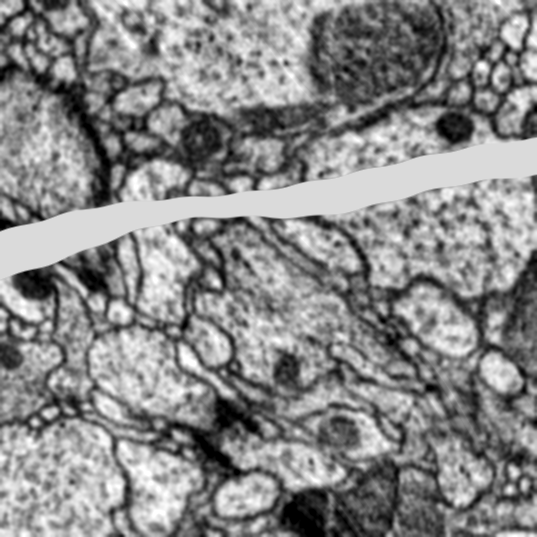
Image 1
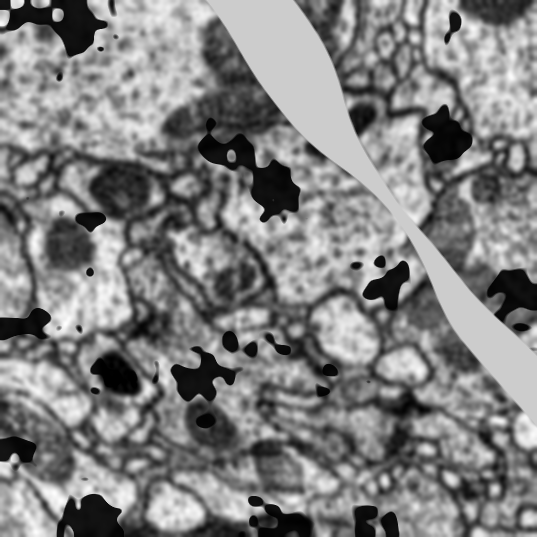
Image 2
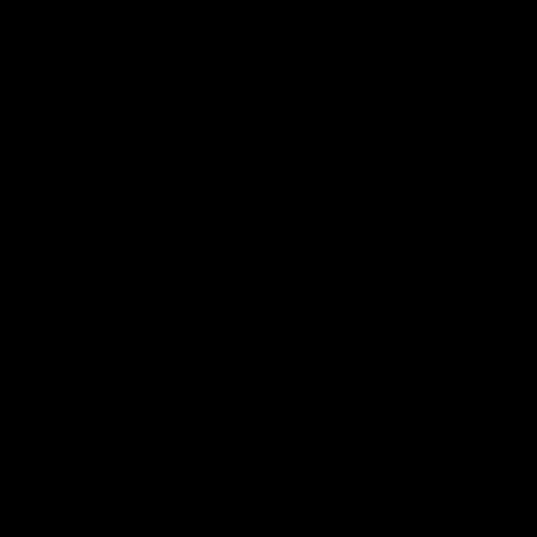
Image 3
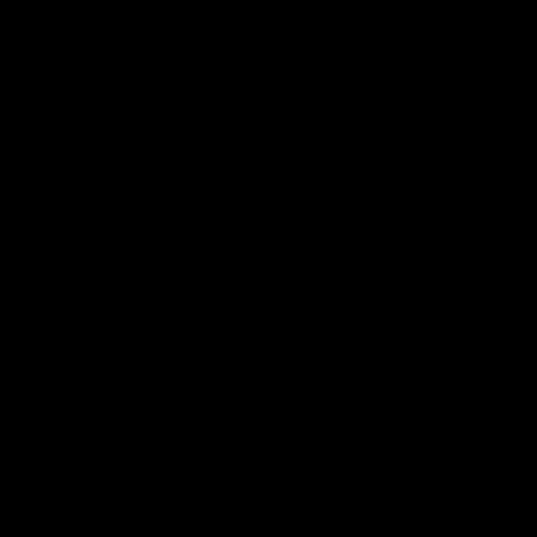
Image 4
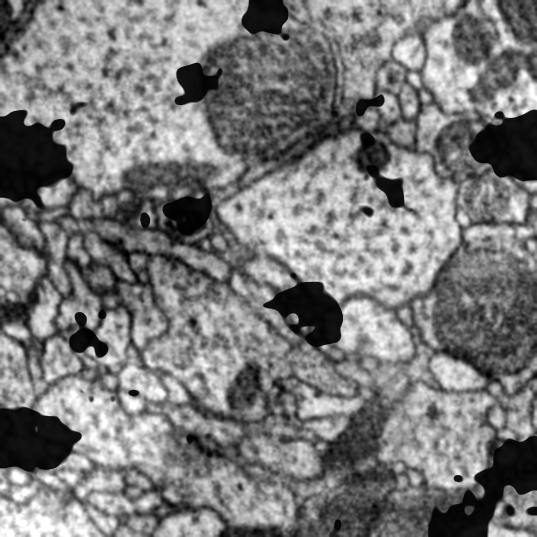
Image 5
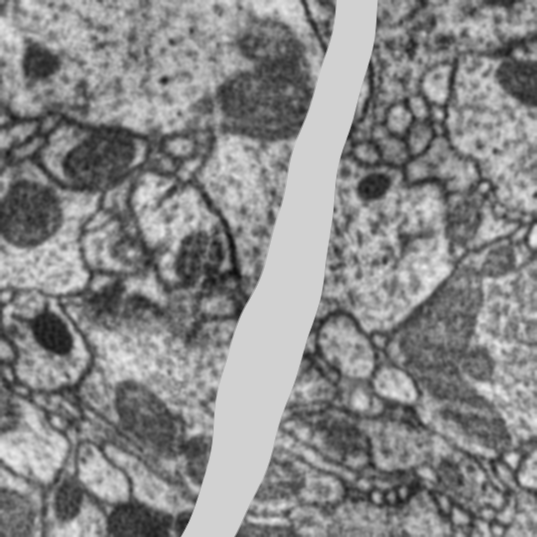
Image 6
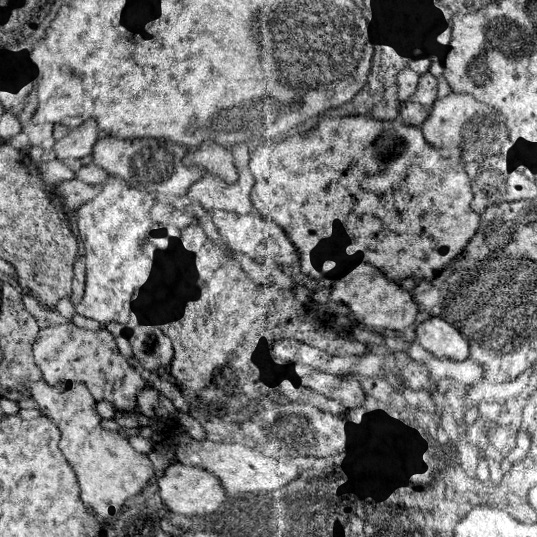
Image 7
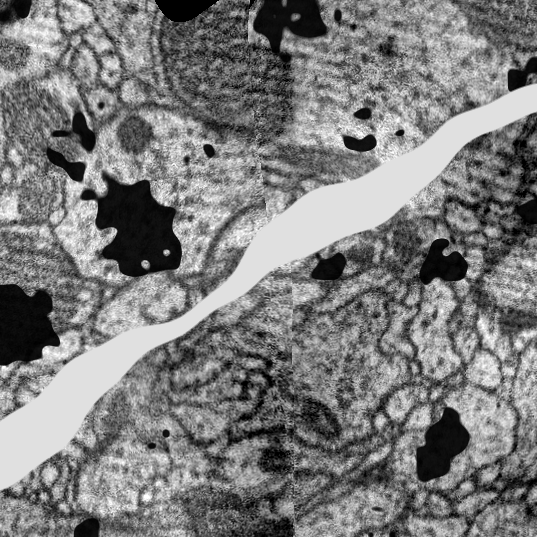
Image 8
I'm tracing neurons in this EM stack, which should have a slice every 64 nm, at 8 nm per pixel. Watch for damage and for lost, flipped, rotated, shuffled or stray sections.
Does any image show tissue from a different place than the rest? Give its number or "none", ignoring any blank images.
none

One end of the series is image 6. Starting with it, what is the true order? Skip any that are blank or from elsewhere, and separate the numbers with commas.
6, 2, 7, 1, 8, 5

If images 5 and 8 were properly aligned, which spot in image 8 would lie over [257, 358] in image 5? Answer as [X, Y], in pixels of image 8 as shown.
[284, 340]

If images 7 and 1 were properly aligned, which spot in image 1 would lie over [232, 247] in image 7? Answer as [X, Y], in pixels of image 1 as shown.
[290, 249]

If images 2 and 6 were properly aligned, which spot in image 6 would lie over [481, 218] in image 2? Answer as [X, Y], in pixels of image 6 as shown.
[487, 292]

